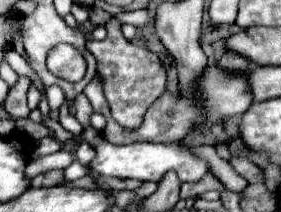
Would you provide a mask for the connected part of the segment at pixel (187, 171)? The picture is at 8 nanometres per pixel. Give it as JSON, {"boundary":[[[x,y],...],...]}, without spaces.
{"boundary":[[[92,126],[90,128],[84,128],[84,138],[88,140],[88,144],[96,150],[96,156],[92,158],[92,162],[88,164],[90,170],[102,174],[102,176],[114,176],[114,178],[134,178],[134,180],[140,180],[140,182],[160,182],[160,178],[168,172],[168,170],[174,170],[178,174],[178,178],[182,182],[200,182],[204,178],[204,174],[208,172],[208,166],[206,162],[198,160],[192,156],[192,152],[188,150],[188,146],[180,144],[180,142],[174,142],[174,144],[152,144],[152,142],[138,142],[138,144],[126,144],[126,146],[118,146],[118,144],[110,144],[108,140],[102,140],[102,134],[96,132]]]}

